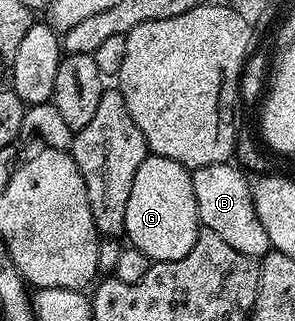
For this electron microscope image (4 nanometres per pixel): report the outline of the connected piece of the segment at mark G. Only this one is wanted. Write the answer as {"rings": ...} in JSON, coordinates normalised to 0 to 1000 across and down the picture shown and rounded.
{"rings":[[[505,477],[454,536],[441,623],[427,623],[420,729],[515,816],[617,810],[671,748],[681,723],[671,636],[658,623],[651,533],[573,492]]]}

